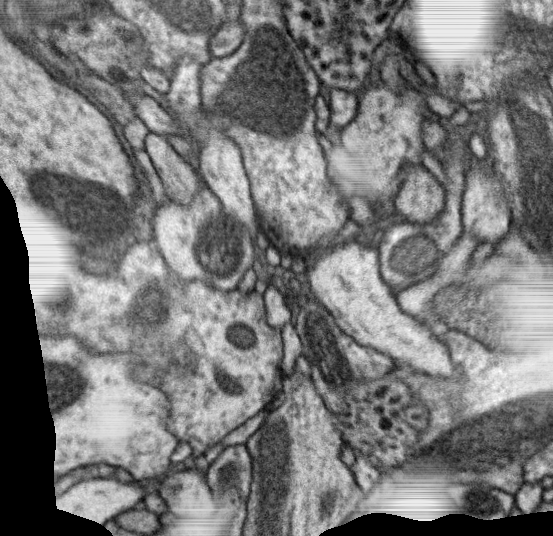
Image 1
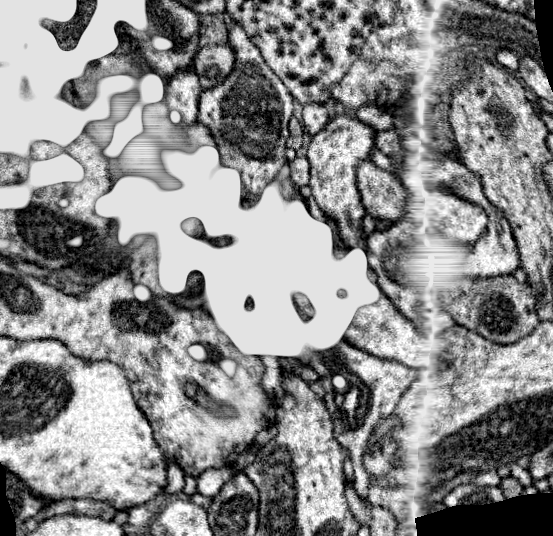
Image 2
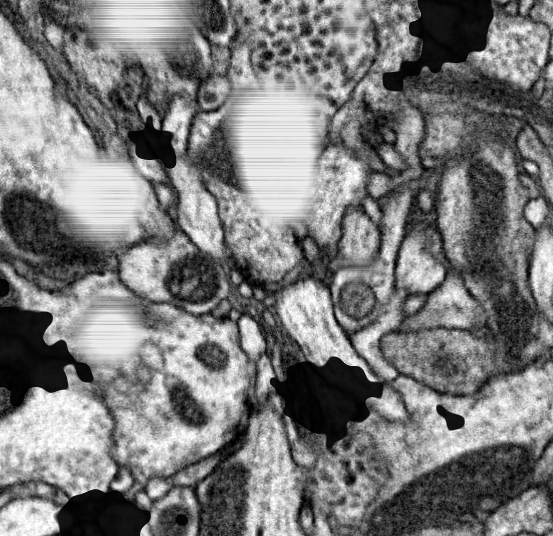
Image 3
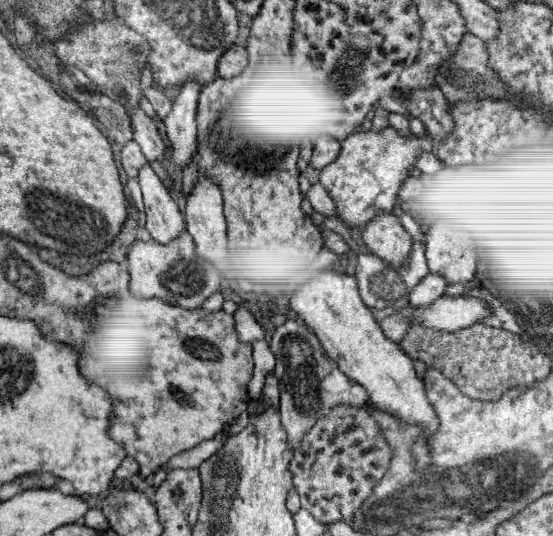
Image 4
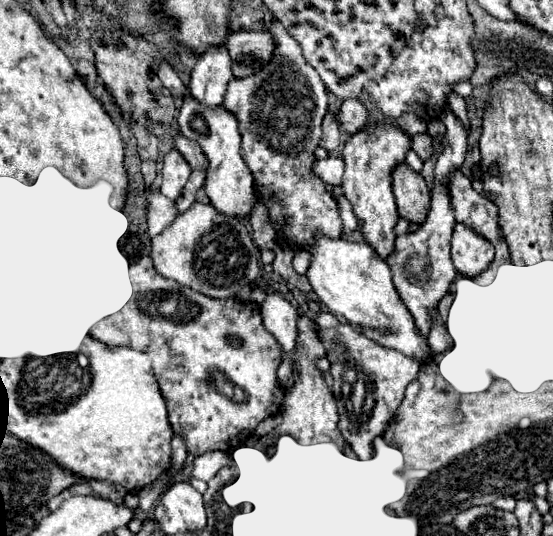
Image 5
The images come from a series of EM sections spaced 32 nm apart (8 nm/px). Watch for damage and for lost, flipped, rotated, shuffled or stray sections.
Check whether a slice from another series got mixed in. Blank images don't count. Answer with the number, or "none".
none

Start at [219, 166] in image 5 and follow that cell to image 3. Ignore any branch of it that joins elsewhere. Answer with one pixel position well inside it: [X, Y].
[200, 219]

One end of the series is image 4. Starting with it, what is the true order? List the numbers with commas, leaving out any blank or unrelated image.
4, 1, 3, 2, 5

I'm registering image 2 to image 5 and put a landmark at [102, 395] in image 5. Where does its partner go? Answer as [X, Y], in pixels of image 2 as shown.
[83, 411]

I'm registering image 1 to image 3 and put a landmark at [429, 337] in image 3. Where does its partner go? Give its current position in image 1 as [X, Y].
[490, 291]

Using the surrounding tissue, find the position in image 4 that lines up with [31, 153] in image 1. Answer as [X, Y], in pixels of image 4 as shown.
[28, 166]

